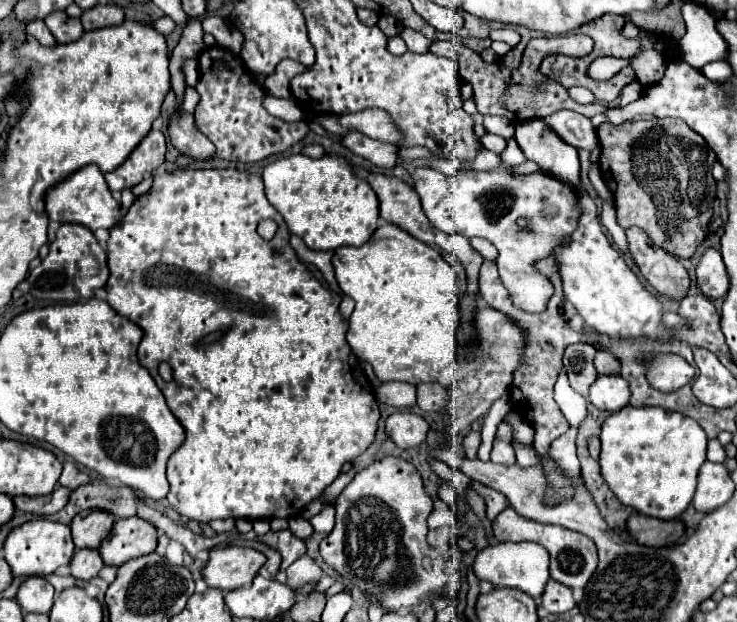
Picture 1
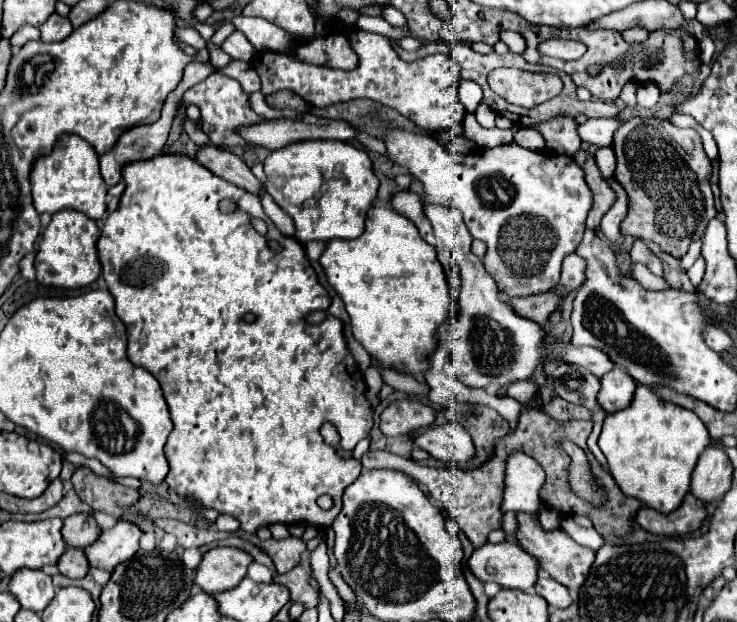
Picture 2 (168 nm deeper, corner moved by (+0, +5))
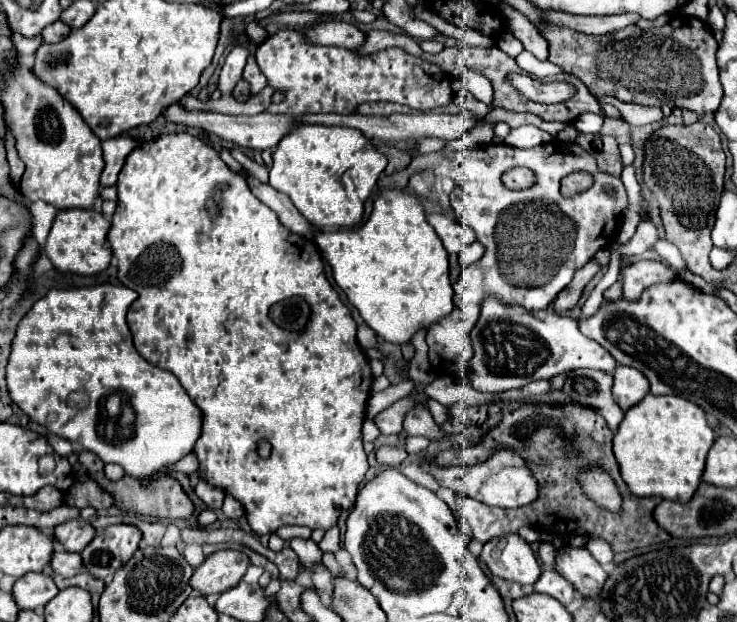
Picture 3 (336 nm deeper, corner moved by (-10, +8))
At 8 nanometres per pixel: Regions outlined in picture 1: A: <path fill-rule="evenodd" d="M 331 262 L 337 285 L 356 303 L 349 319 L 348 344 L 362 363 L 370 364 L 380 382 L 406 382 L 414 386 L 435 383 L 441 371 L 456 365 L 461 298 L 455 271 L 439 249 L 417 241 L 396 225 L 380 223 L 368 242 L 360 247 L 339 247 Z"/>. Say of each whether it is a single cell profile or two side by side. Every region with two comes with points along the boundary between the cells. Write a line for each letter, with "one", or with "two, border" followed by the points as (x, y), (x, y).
A: one

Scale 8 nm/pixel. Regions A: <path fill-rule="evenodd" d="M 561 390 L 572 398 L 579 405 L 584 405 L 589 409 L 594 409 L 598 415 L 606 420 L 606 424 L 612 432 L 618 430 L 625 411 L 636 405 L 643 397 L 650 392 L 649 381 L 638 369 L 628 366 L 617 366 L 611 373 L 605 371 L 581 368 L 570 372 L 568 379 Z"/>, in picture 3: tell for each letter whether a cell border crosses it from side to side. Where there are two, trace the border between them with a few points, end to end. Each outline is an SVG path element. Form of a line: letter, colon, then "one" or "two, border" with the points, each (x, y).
A: two, border (612, 373), (610, 391), (613, 400), (624, 411)

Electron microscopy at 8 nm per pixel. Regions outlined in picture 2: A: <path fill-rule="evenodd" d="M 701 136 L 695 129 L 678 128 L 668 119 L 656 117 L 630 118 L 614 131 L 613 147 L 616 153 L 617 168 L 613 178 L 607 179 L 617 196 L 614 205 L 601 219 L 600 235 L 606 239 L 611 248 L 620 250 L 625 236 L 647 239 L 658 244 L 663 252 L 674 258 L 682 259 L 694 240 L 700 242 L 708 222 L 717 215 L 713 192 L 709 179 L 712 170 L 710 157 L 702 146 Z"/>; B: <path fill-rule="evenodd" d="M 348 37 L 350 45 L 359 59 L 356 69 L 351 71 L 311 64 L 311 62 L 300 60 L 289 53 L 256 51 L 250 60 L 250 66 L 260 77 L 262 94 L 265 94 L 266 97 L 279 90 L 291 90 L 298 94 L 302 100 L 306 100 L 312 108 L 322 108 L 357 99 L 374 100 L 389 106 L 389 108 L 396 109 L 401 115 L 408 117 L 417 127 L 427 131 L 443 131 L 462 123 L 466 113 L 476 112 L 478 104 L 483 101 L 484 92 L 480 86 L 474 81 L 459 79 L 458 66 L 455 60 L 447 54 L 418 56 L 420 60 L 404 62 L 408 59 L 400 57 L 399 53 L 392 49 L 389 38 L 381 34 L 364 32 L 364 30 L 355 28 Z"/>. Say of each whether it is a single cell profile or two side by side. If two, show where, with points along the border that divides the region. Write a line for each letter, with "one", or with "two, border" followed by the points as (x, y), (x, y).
A: two, border (612, 178), (621, 185), (628, 197), (626, 215), (620, 223), (620, 230), (624, 236)
B: two, border (459, 79), (457, 83), (457, 96), (466, 112)

